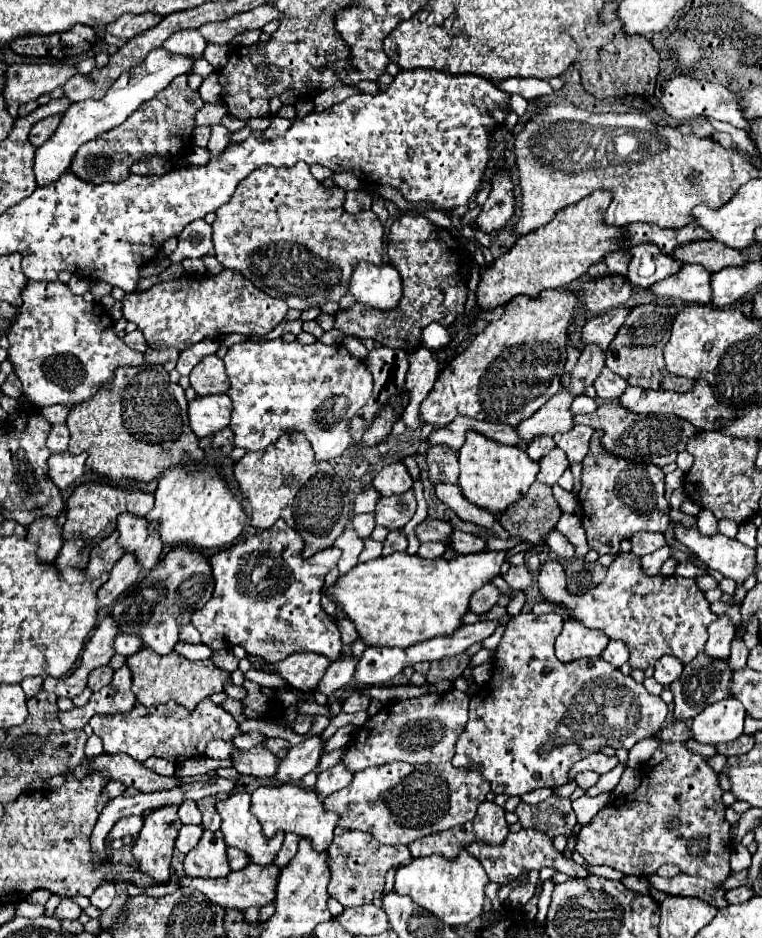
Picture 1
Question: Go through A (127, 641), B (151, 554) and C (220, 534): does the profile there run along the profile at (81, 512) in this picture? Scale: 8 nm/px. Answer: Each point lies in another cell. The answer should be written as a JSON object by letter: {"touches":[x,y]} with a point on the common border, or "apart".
{"A":"apart","B":{"touches":[131,514]},"C":{"touches":[152,506]}}

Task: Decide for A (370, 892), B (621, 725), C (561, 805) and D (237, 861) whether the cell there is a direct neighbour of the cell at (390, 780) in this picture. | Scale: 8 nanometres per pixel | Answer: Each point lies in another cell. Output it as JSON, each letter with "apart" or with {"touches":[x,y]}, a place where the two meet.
{"A":{"touches":[372,835]},"B":{"touches":[473,770]},"C":"apart","D":"apart"}

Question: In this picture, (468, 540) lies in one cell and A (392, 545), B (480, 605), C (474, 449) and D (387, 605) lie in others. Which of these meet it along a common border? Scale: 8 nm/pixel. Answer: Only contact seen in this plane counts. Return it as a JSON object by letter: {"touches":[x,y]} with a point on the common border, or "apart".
{"A":"apart","B":"apart","C":"apart","D":{"touches":[470,553]}}

